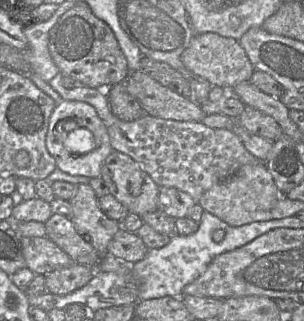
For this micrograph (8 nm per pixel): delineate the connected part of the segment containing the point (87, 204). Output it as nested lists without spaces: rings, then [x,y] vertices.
[[[79,184],[76,187],[76,194],[69,201],[71,211],[69,218],[76,231],[101,254],[107,254],[107,248],[110,241],[116,233],[122,228],[122,224],[107,217],[98,205],[98,197],[94,190],[88,184]]]

